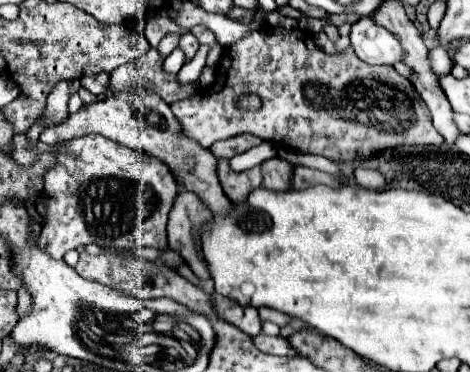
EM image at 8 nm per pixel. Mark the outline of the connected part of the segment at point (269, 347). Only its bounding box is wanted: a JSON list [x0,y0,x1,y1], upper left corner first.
[253,334,299,356]

